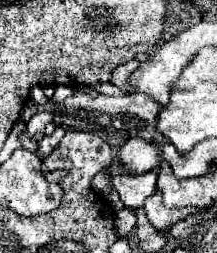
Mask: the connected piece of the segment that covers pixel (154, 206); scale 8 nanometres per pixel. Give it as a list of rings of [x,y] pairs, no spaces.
[[[153,193],[147,201],[145,201],[145,213],[147,213],[147,219],[161,231],[165,231],[167,227],[175,225],[177,221],[201,211],[201,209],[167,209],[165,205],[161,205],[161,193]]]

